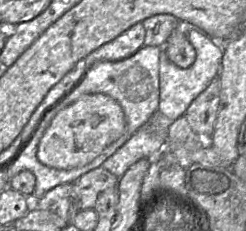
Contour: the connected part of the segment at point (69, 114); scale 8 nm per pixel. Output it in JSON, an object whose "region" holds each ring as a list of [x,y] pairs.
{"region":[[[103,93],[84,94],[59,111],[44,132],[37,159],[47,167],[70,170],[92,162],[125,131],[125,115],[120,104]]]}

